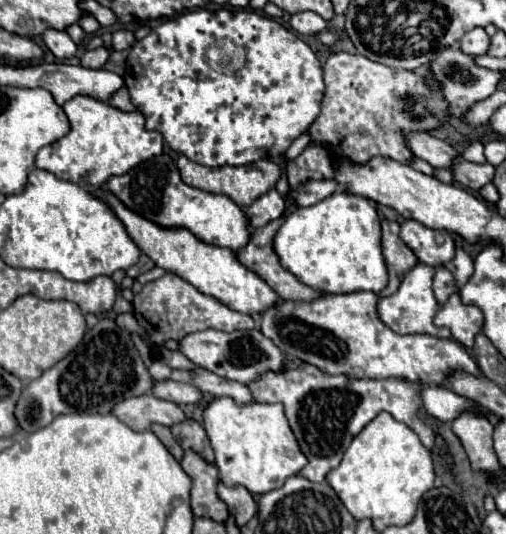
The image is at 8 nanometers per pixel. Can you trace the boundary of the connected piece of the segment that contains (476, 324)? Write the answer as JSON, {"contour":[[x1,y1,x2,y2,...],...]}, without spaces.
{"contour":[[453,293,447,305,439,307,433,323,437,327,447,327,457,343,471,349,475,335,483,327,483,313,477,305,463,305,459,293]]}

